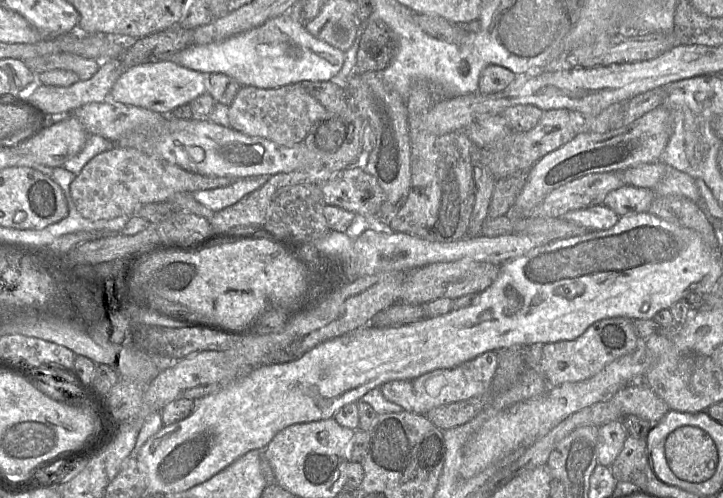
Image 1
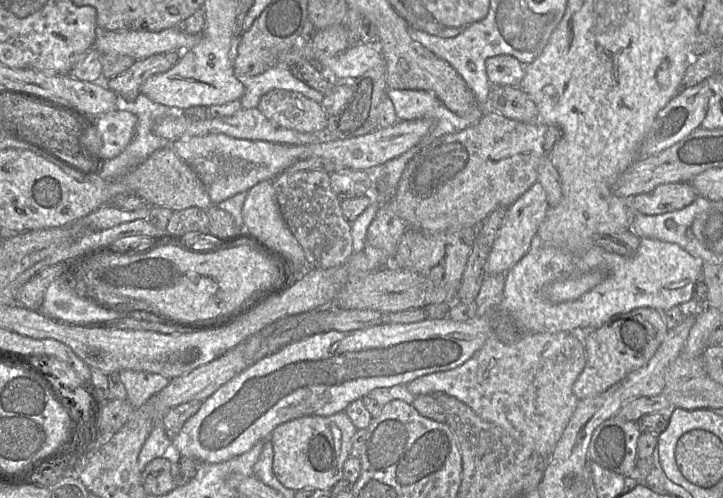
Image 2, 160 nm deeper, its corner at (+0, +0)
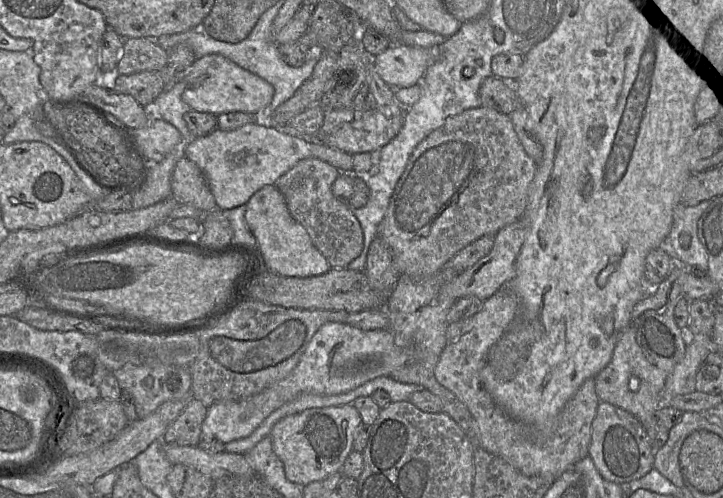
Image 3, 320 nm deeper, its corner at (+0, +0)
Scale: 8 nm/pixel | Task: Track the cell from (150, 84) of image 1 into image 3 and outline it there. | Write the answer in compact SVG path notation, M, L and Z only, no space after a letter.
M219 54L196 58L182 80L185 81L182 100L190 106L191 110L214 115L229 112L263 115L266 113L275 91L266 80Z

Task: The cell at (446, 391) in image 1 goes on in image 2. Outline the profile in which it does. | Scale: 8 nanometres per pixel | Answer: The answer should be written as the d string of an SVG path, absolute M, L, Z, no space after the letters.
M522 333L514 342L503 342L492 334L461 366L421 376L408 383L407 388L415 396L443 392L455 397L481 419L503 428L518 442L550 458L578 404L572 387L585 364L583 340L575 333Z

